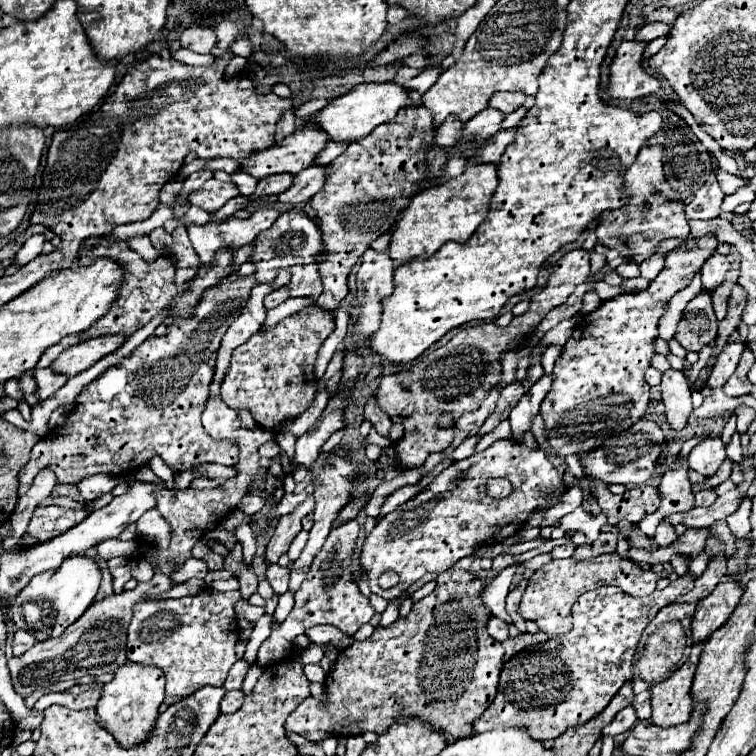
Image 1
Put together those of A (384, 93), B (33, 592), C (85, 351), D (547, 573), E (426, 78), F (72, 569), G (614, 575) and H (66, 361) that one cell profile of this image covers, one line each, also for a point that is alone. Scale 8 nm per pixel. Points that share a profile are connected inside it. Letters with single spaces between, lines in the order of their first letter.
A
B F
C H
D G
E

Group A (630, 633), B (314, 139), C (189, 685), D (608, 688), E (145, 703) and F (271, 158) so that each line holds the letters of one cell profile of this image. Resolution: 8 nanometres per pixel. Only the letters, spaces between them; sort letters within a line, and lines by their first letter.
A D
B F
C
E

